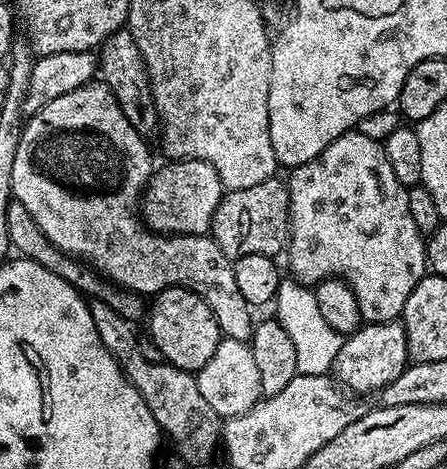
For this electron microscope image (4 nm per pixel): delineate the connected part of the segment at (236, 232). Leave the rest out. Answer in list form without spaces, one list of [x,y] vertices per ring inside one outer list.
[[[279,176],[266,179],[254,187],[245,189],[229,189],[218,203],[218,211],[214,211],[214,219],[210,236],[214,243],[229,259],[235,259],[242,255],[254,255],[264,253],[267,257],[275,258],[276,253],[283,254],[288,244],[288,220],[290,219],[290,199],[288,198],[288,186]]]

